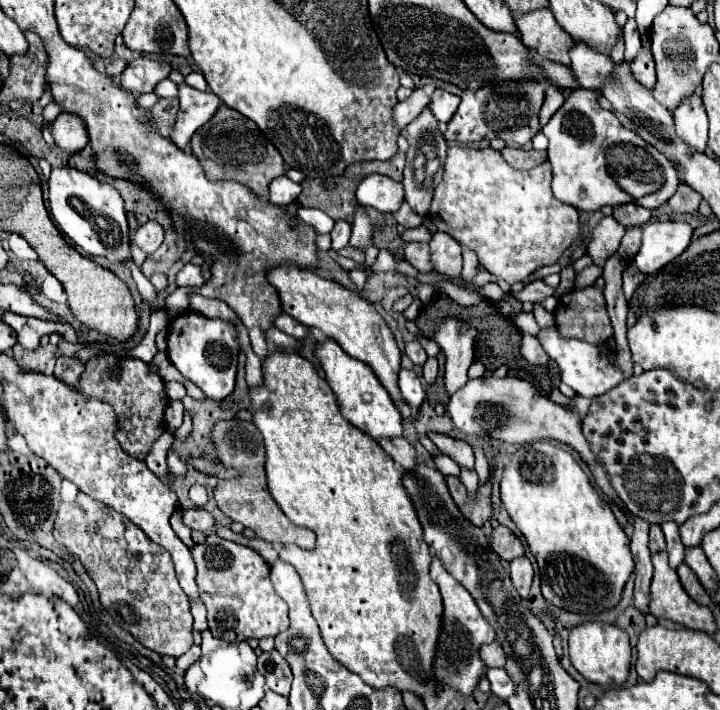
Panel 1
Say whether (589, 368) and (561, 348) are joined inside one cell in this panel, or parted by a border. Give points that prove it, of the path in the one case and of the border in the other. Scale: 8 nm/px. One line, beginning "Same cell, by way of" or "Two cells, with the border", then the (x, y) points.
Same cell, by way of (577, 355)

